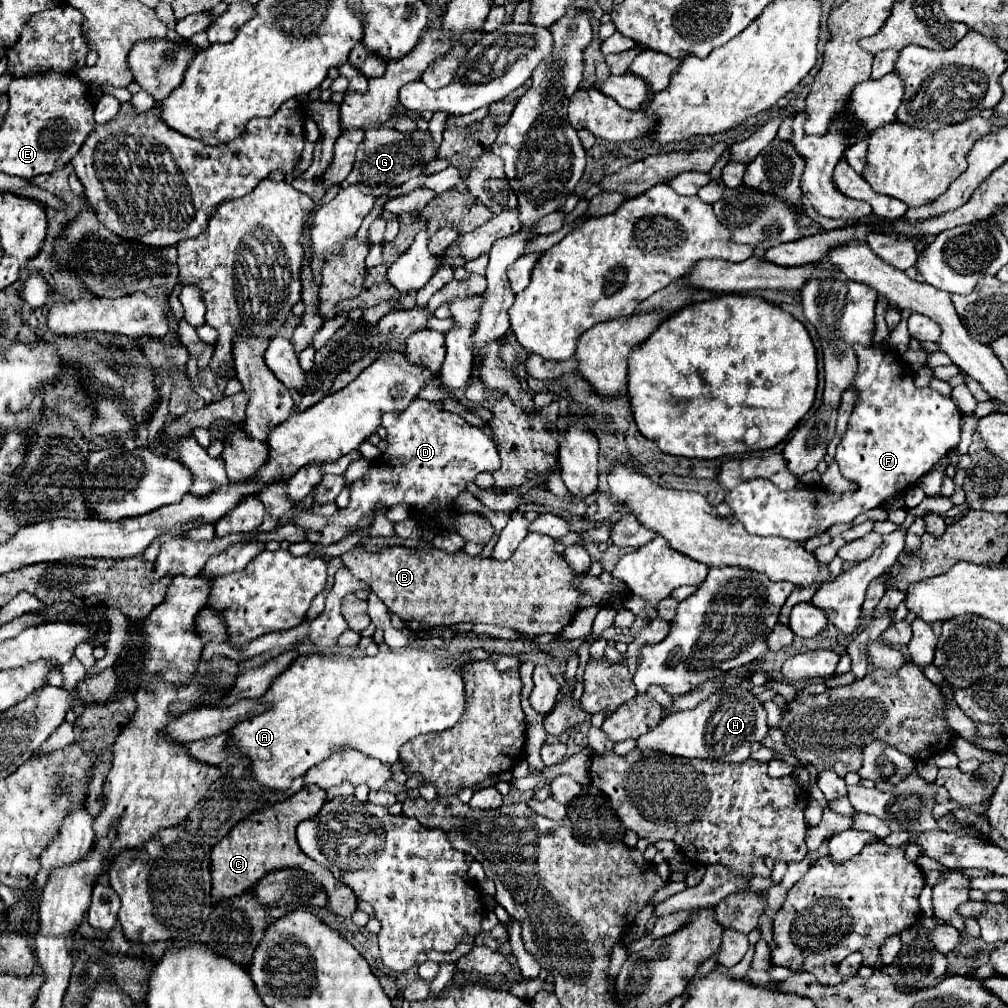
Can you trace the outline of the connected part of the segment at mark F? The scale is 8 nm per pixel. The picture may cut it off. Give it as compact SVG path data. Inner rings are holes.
M853 346L857 354L857 374L853 380L853 388L857 390L857 402L853 408L853 414L849 418L849 428L845 436L841 438L837 446L837 464L841 474L855 482L855 490L847 494L833 494L821 486L815 488L793 488L789 492L783 492L775 488L769 480L755 478L737 484L727 496L725 502L733 508L735 518L743 522L747 532L757 534L757 536L783 536L795 542L809 540L815 534L827 532L833 524L847 524L855 516L879 508L885 500L901 494L905 488L913 486L919 482L923 474L927 474L933 464L943 458L951 448L959 444L959 422L961 422L961 412L955 406L955 402L947 396L941 396L933 388L917 388L913 382L909 366L901 360L901 356L895 350L883 350L883 348L873 348L873 346Z

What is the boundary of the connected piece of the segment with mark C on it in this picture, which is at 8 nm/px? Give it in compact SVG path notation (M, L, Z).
M309 786L303 788L301 792L297 792L295 796L291 796L289 800L277 802L273 806L269 806L267 810L259 810L255 812L251 818L239 822L227 838L223 838L213 850L211 850L211 876L213 876L213 902L217 904L219 900L243 894L247 890L251 890L257 880L261 880L265 874L273 872L273 870L281 870L281 868L301 868L309 874L315 874L319 878L323 878L323 888L327 894L327 904L325 908L331 910L337 916L345 916L351 918L353 912L357 910L357 898L351 892L351 888L347 888L345 884L341 884L339 880L333 878L333 874L319 866L315 860L309 860L309 856L305 856L297 844L295 838L295 828L299 822L313 818L319 814L321 806L325 802L325 790L321 790L319 786Z

